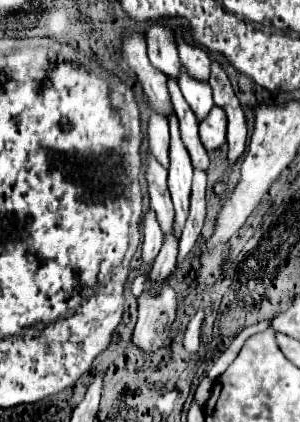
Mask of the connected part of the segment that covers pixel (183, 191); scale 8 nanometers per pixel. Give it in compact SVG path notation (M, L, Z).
M169 114L169 126L171 126L169 192L171 192L173 204L175 204L175 234L181 236L183 224L187 220L193 166L191 166L191 158L187 156L187 148L183 148L183 142L179 136L179 120L175 114Z

